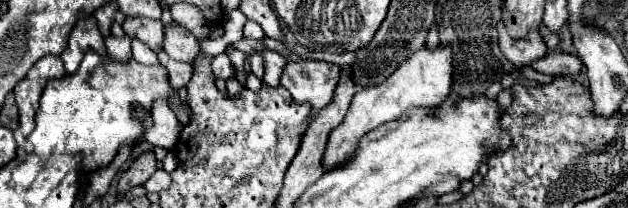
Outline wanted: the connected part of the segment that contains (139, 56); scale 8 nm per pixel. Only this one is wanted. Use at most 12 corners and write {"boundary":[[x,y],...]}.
{"boundary":[[132,39],[132,57],[142,65],[158,65],[158,55]]}

